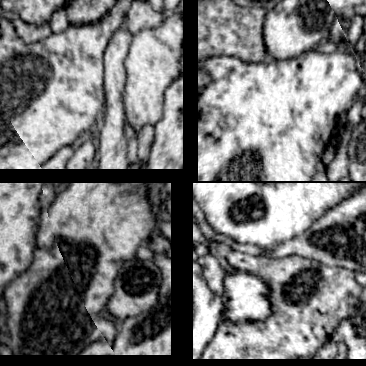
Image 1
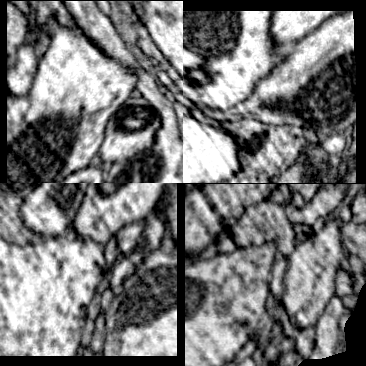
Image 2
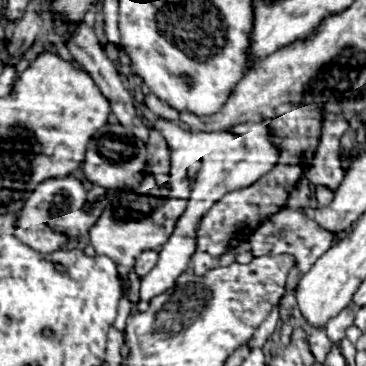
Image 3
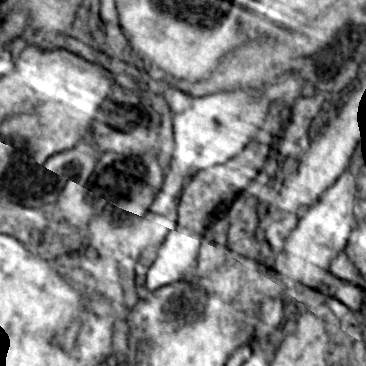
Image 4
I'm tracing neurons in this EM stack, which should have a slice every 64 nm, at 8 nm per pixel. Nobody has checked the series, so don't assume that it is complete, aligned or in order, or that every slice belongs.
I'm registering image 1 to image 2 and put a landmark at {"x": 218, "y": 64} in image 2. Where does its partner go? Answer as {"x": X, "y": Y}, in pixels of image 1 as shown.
{"x": 269, "y": 195}

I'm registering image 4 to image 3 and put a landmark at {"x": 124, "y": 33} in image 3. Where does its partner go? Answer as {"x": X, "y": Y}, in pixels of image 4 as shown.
{"x": 123, "y": 13}

